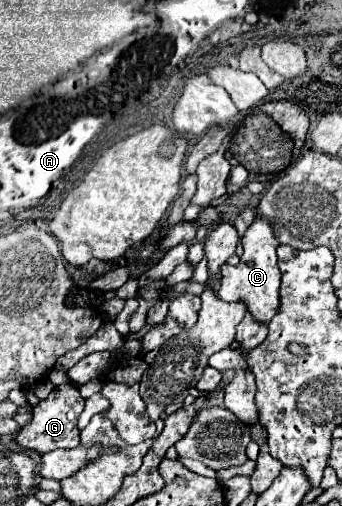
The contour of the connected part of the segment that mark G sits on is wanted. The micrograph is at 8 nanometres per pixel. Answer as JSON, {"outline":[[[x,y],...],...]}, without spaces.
{"outline":[[[71,383],[67,385],[59,385],[55,387],[47,399],[39,401],[39,405],[35,405],[33,409],[33,421],[29,425],[25,425],[19,435],[17,435],[17,443],[23,449],[33,449],[39,451],[41,455],[53,449],[73,449],[79,445],[79,429],[77,429],[77,419],[83,411],[85,399],[81,397],[79,389]]]}

